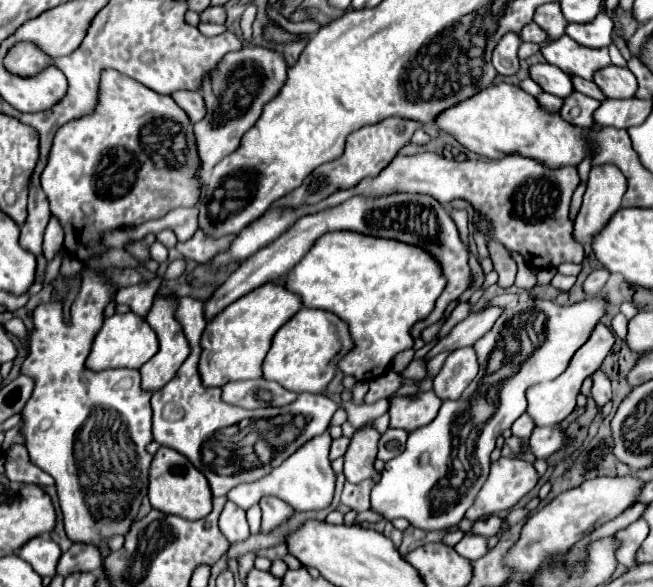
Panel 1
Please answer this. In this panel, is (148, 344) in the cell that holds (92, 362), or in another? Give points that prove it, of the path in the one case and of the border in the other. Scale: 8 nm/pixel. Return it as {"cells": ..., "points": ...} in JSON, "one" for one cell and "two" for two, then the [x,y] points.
{"cells":"one","points":[[120,345]]}

